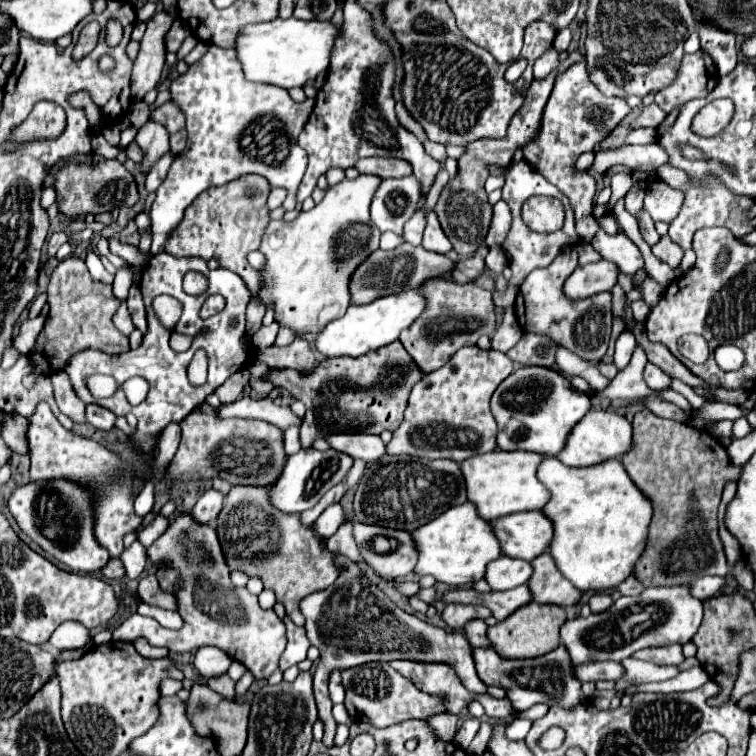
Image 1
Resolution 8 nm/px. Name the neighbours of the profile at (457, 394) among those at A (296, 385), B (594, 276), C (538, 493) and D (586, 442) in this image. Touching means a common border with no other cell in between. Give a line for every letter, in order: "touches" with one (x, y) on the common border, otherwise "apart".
A: touches (407, 404)
B: apart
C: touches (477, 454)
D: apart

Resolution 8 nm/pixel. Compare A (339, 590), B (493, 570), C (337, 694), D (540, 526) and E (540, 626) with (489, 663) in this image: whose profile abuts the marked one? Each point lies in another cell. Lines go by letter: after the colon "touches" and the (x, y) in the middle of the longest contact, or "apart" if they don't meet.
A: touches (475, 669)
B: apart
C: apart
D: apart
E: touches (522, 659)

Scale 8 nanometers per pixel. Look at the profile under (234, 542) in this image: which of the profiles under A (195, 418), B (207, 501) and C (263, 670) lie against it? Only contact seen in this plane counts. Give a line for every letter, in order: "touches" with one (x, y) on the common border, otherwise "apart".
A: touches (251, 485)
B: touches (221, 509)
C: touches (221, 548)

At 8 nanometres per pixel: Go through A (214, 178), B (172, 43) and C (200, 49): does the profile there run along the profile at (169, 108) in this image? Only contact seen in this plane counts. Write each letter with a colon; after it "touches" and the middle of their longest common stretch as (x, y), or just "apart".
A: touches (181, 109)
B: apart
C: apart

